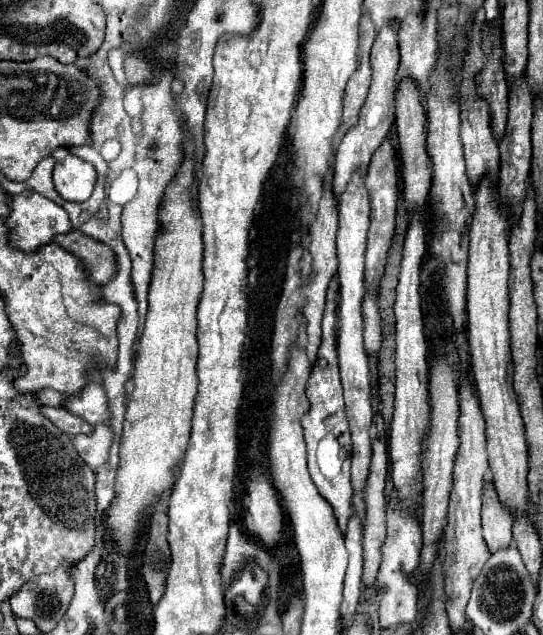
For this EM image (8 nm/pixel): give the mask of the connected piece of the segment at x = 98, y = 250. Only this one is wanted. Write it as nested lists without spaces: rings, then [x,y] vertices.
[[[70,231],[66,235],[58,235],[56,243],[76,257],[82,257],[82,263],[86,265],[88,277],[96,285],[104,285],[114,279],[116,275],[116,253],[104,245],[102,241],[96,241],[82,231]]]

